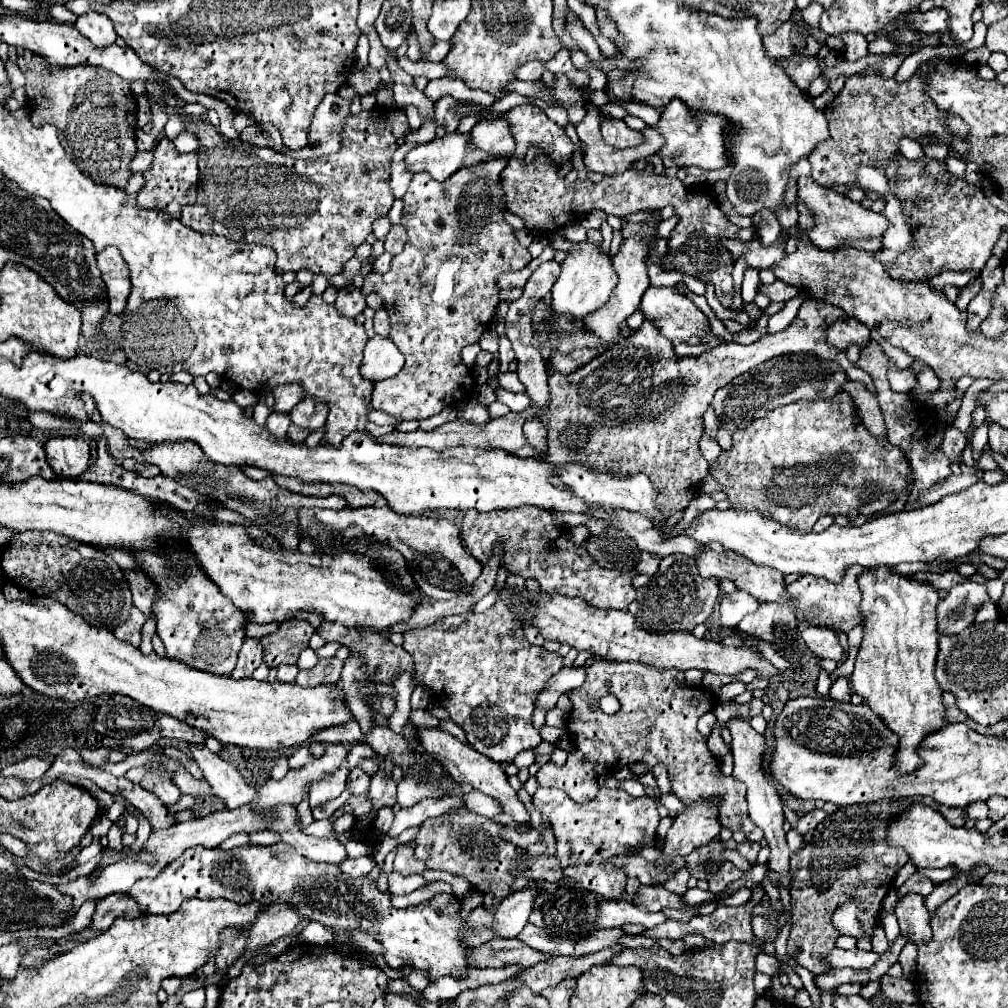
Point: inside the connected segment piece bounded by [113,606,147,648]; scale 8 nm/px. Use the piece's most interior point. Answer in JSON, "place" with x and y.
{"place":[130,632]}

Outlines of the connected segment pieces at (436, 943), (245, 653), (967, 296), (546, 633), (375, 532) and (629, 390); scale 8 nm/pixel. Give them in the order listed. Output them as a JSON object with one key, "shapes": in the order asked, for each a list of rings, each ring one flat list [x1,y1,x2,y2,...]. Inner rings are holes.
{"shapes":[[[277,842,273,846,239,846,233,850,223,852,221,848,187,848,179,858,169,862,161,872,159,878,143,878,133,884,131,890,127,890,127,896,133,898,139,906,139,910,147,910,149,914,173,914,179,910,181,902,187,898,227,898,239,904,247,904,253,900,263,902,263,906,269,906,273,902,289,902,303,914,305,918,317,920,325,926,331,926,333,930,365,930,369,932,377,942,381,942,387,950,389,966,395,970,403,970,405,964,411,964,411,970,427,972,429,982,433,984,439,976,453,976,463,978,473,966,469,964,469,952,471,948,461,942,461,932,467,926,467,920,461,918,461,902,459,898,451,894,439,894,431,902,423,902,419,906,411,906,405,910,397,910,391,904,389,894,383,894,377,890,377,884,371,882,367,876,361,878,349,878,339,872,339,866,331,864,319,864,313,862,295,848,291,848,285,842]],[[245,638,241,652,239,652,239,660,237,666,233,670,233,678,249,678,253,674,253,670,263,662,263,654,261,654,261,646,257,644,255,638]],[[973,278,965,288,961,288,955,306,957,306,957,308,967,308,967,304,971,302,971,298,973,298,979,290,981,290,981,278]],[[537,594,537,618,535,624,541,628,543,638,567,642,577,650,591,650,595,656,617,662,645,662,661,668,677,668,677,670,709,670,713,674,737,674,747,668,755,668,761,678,771,678,779,670,769,664,763,656,753,654,749,648,727,648,713,640,699,640,691,632,647,632,635,626,635,618,629,612,621,610,599,610,589,606,581,598,567,598,555,594,549,598,547,594]],[[389,506,375,508,345,508,345,510,321,510,321,508,299,508,299,526,311,528,313,524,321,524,329,528,329,532,337,538,343,538,343,532,349,526,359,526,363,534,369,538,367,546,389,546,407,560,407,570,415,578,419,590,435,600,449,600,461,594,467,594,481,574,483,566,467,552,461,540,461,532,457,526,443,518,425,518,425,516,401,516,395,514]],[[807,298,795,320,777,334,765,334,761,340,743,346,737,342,721,344,697,358,677,358,671,340,657,332,653,320,643,320,641,328,629,338,613,346,615,354,603,352,573,376,551,376,549,404,539,408,531,404,523,412,509,412,501,418,491,418,485,424,467,420,445,422,435,430,391,432,379,436,379,442,393,446,427,446,433,450,447,450,451,446,479,446,503,448,521,458,537,458,535,448,523,436,523,420,539,416,547,428,547,448,543,460,551,464,579,462,589,464,601,472,615,476,629,476,647,472,659,490,659,504,665,510,685,510,693,496,701,490,703,478,709,474,709,464,699,450,703,436,703,414,709,408,715,390,727,386,735,376,751,370,753,366,781,356,811,352,823,360,837,362,851,380,861,380,869,392,876,395,870,376,847,360,847,352,835,352,827,344,827,328,835,320,847,320,847,314,823,300]]]}

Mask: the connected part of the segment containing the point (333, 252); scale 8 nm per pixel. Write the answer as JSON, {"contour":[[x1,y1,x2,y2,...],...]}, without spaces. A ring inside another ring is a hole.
{"contour":[[377,106,369,112,363,110,357,116,347,118,339,152,321,160,293,160,271,148,257,148,243,142,241,150,231,150,233,142,219,136,215,126,203,122,203,130,187,130,199,138,199,196,193,206,181,210,181,222,201,234,223,234,229,240,255,242,273,248,279,262,291,264,291,268,279,268,281,274,299,272,303,268,325,272,325,276,339,274,345,262,355,254,355,248,365,242,371,224,381,214,387,214,393,204,393,192,389,186,391,158,397,150,397,140,410,131,403,110]]}

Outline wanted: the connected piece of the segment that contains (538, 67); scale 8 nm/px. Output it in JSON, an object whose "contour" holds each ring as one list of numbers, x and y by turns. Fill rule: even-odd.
{"contour":[[535,60,535,62,531,62,531,64,523,64,523,68,519,68,519,70,515,72,515,76,517,76,517,80,539,82,541,76,543,76,543,72,545,72,545,62]]}

